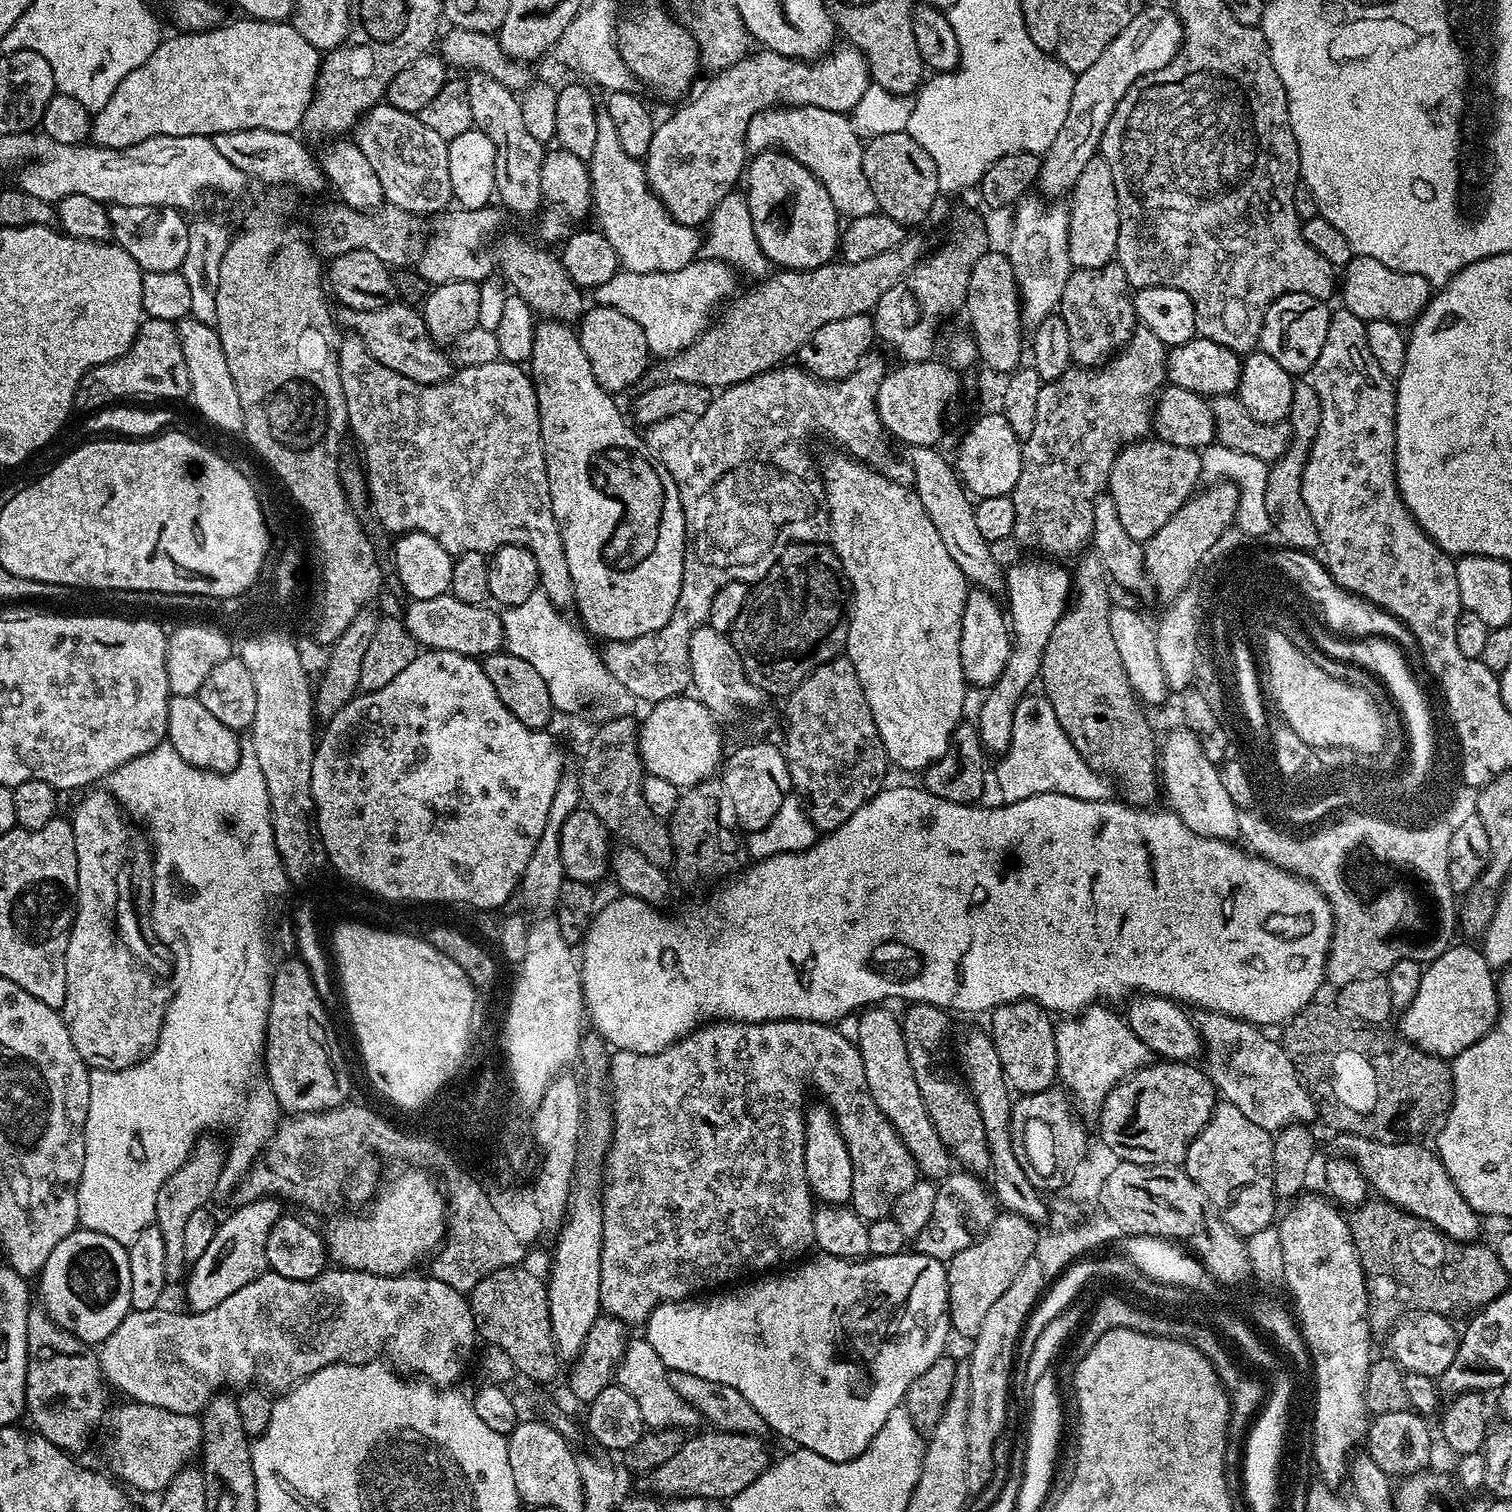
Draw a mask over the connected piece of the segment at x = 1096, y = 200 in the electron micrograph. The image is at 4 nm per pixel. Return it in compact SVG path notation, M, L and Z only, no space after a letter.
M1097 155L1086 162L1082 174L1078 174L1078 182L1074 182L1070 193L1068 210L1068 249L1073 269L1101 268L1113 263L1118 246L1118 226L1120 211L1118 210L1118 190L1114 190L1114 174L1112 165Z

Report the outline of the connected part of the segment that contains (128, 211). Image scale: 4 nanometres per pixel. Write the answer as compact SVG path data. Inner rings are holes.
M116 204L108 208L113 241L138 262L138 266L144 273L179 271L189 246L189 223L183 216L185 215L179 209L167 208L164 205L152 207Z

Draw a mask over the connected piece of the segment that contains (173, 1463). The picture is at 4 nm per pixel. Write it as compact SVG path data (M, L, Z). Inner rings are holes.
M123 1402L116 1409L109 1411L106 1416L106 1423L102 1428L102 1436L104 1432L104 1452L108 1455L108 1464L112 1467L111 1475L115 1477L121 1485L127 1486L129 1489L137 1488L140 1492L156 1492L155 1494L163 1493L164 1489L168 1487L168 1483L175 1478L185 1466L192 1461L198 1453L201 1451L202 1445L204 1443L204 1431L200 1425L200 1416L191 1416L190 1414L174 1414L170 1410L165 1408L159 1408L158 1406L150 1406L149 1404L138 1404L135 1402Z

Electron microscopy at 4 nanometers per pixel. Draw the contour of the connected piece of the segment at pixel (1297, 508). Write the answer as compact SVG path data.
M1310 382L1293 383L1294 398L1290 398L1290 414L1286 423L1290 426L1292 437L1286 454L1271 461L1266 478L1266 514L1270 514L1272 532L1280 535L1285 545L1290 548L1316 550L1320 548L1318 530L1314 526L1314 518L1310 518L1310 510L1306 510L1306 502L1302 502L1302 470L1308 461L1310 450L1314 446L1314 438L1318 434L1318 426L1322 422L1322 402L1318 402L1318 394Z

